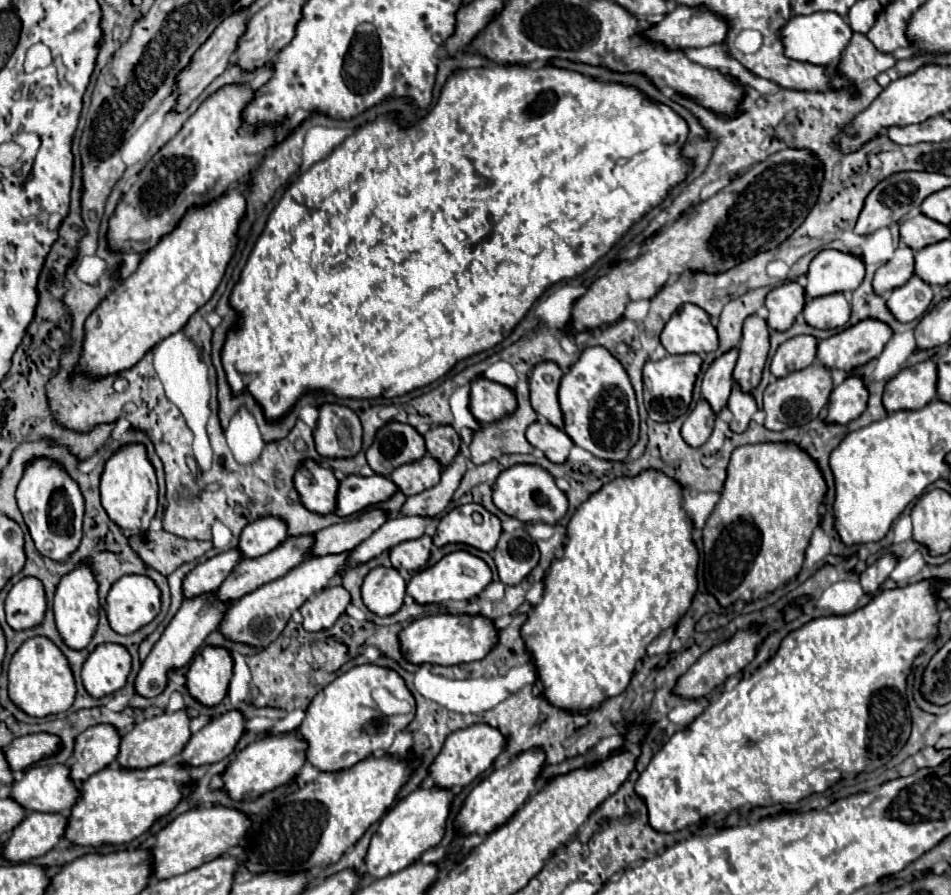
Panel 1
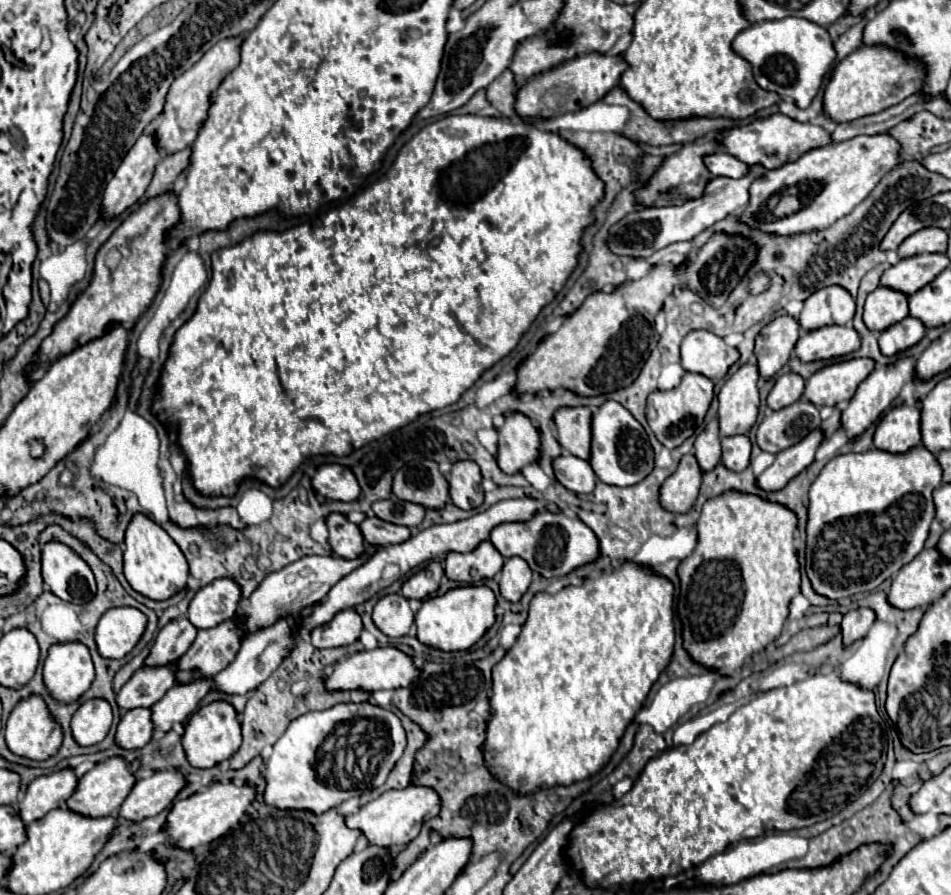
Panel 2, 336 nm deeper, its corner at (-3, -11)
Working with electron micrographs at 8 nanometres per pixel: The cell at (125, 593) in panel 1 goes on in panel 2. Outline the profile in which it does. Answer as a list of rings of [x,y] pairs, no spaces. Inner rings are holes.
[[[134,607],[108,609],[96,625],[96,647],[106,659],[128,655],[146,629],[146,615]]]

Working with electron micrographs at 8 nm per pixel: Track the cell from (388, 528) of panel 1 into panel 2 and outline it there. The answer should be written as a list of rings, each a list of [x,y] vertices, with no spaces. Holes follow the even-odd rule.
[[[278,621],[274,623],[274,629],[262,629],[262,633],[254,633],[250,641],[242,641],[236,659],[224,671],[212,677],[212,691],[222,691],[228,695],[246,695],[262,681],[266,681],[266,677],[278,667],[278,661],[282,661],[282,657],[286,657],[286,653],[294,647],[294,641],[286,641],[286,625],[290,625],[290,621]]]

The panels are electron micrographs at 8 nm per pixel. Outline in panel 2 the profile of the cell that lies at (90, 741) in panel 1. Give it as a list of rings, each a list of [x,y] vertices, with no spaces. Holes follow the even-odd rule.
[[[62,769],[46,777],[34,779],[24,797],[18,801],[18,815],[24,823],[38,821],[52,809],[60,809],[66,805],[66,797],[74,793],[78,777],[72,769]]]

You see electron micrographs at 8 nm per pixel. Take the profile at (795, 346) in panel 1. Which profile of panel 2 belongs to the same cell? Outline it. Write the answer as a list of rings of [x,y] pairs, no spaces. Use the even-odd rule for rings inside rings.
[[[788,373],[778,377],[776,385],[772,387],[770,395],[768,395],[768,407],[770,409],[782,409],[792,405],[794,401],[798,401],[804,393],[804,379],[796,373]]]

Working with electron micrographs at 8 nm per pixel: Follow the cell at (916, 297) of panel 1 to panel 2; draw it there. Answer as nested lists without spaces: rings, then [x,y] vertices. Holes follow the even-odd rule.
[[[906,317],[906,321],[892,325],[890,329],[886,329],[886,333],[882,333],[878,337],[880,351],[882,351],[882,355],[892,357],[892,355],[916,345],[924,337],[924,333],[926,333],[924,325],[918,325],[918,321],[914,321],[914,317]]]

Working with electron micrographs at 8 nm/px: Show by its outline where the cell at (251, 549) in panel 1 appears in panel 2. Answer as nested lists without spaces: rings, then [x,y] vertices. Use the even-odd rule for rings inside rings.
[[[230,579],[212,581],[200,589],[188,607],[188,621],[196,629],[212,629],[234,617],[240,605],[240,589]]]

